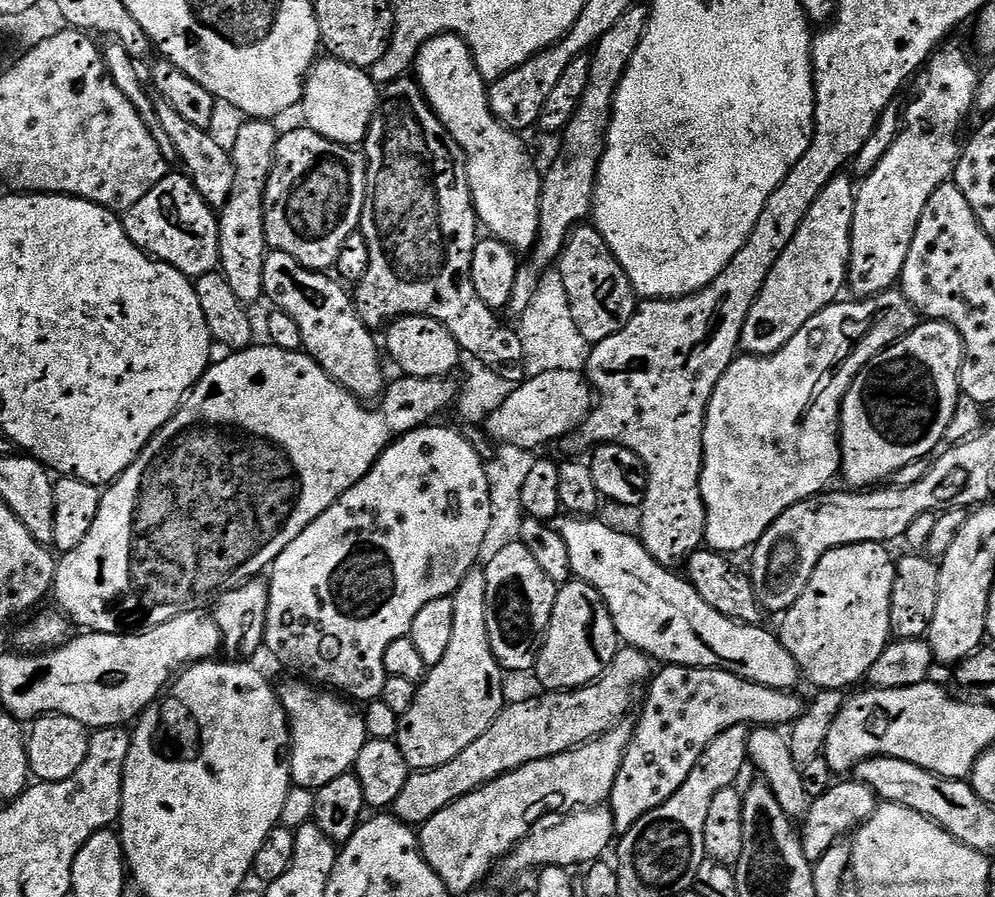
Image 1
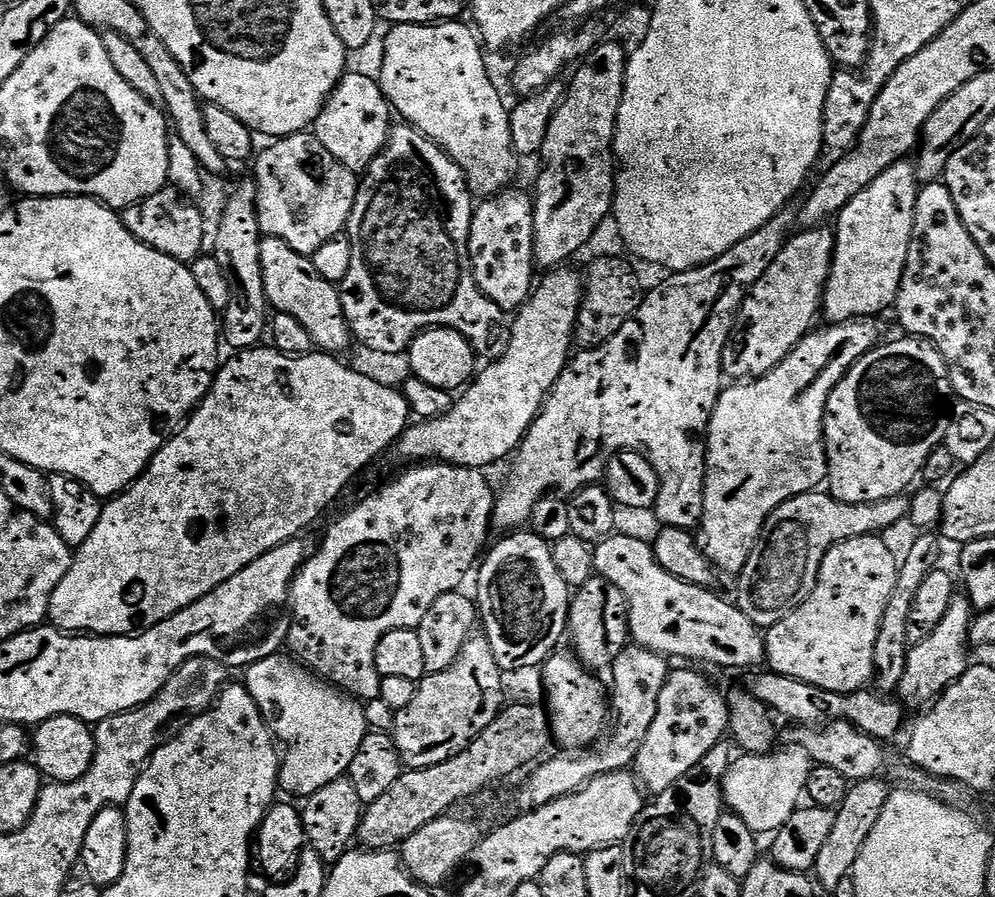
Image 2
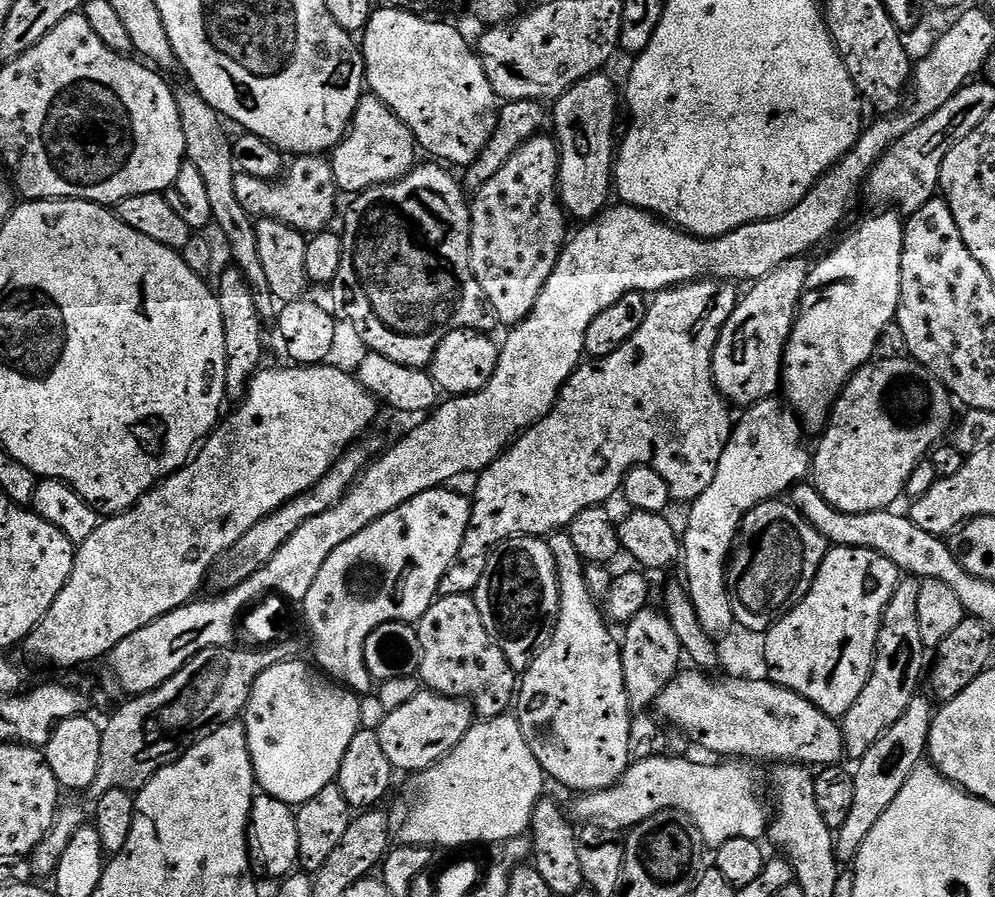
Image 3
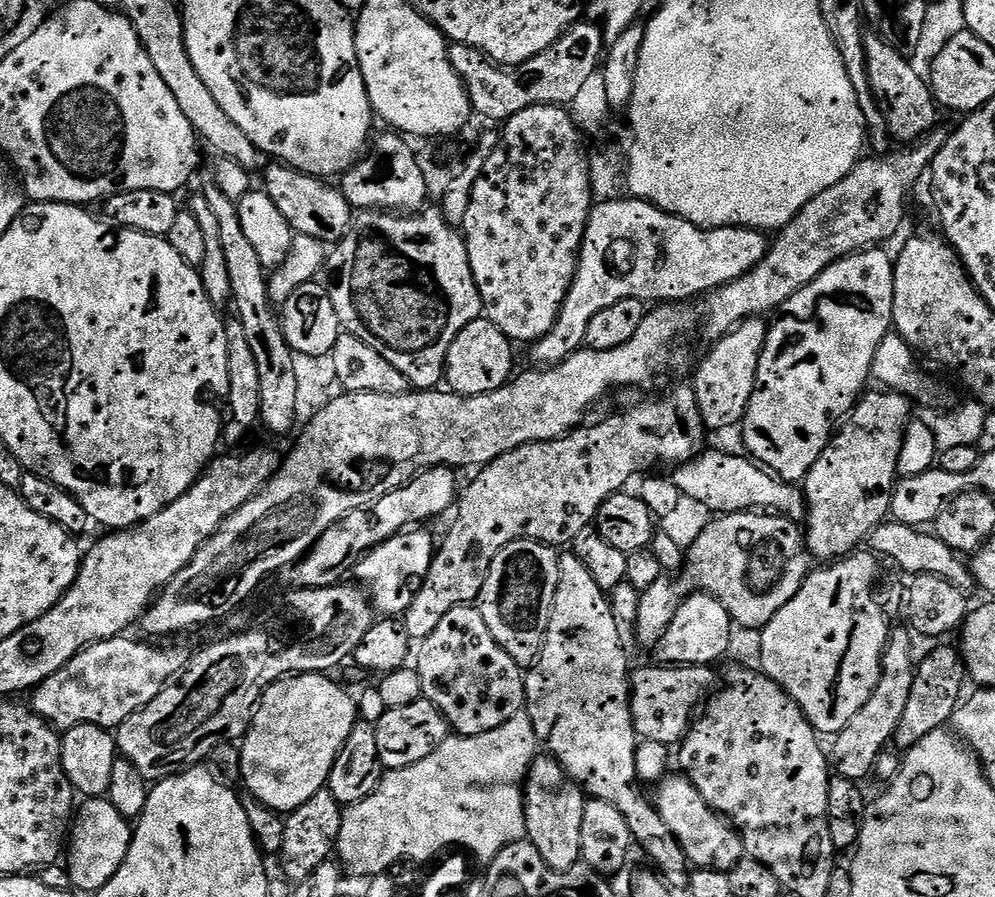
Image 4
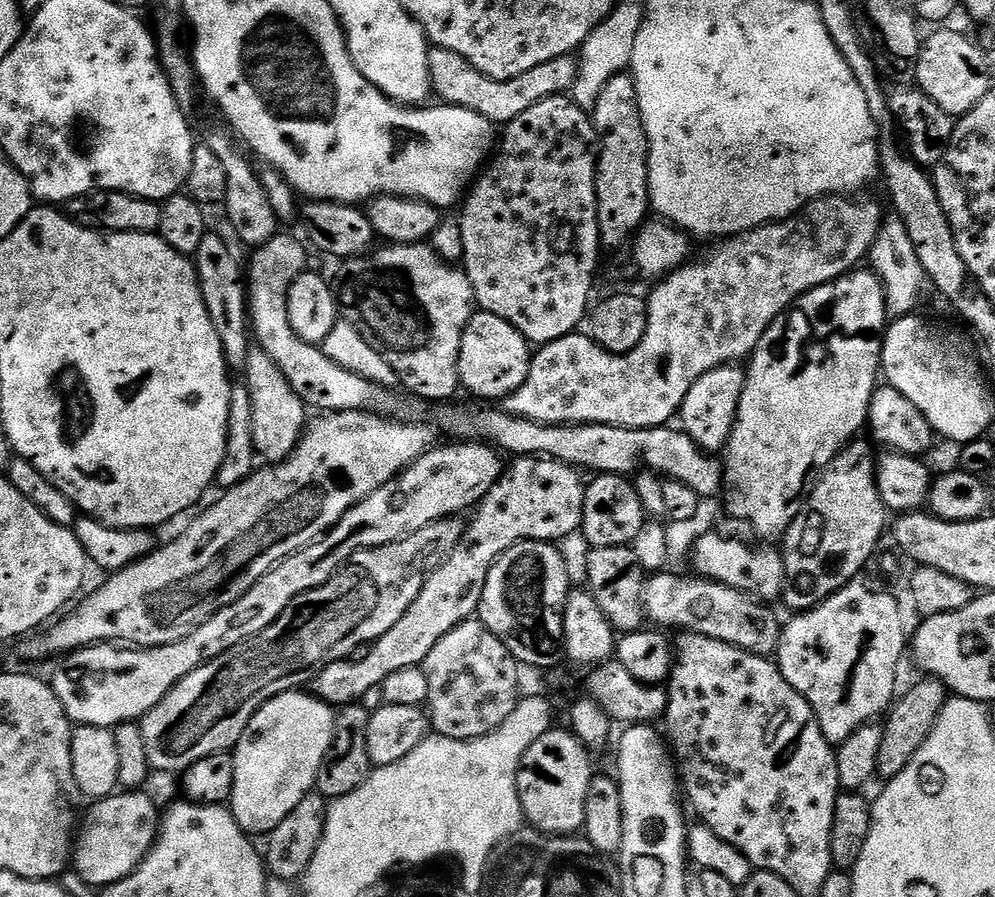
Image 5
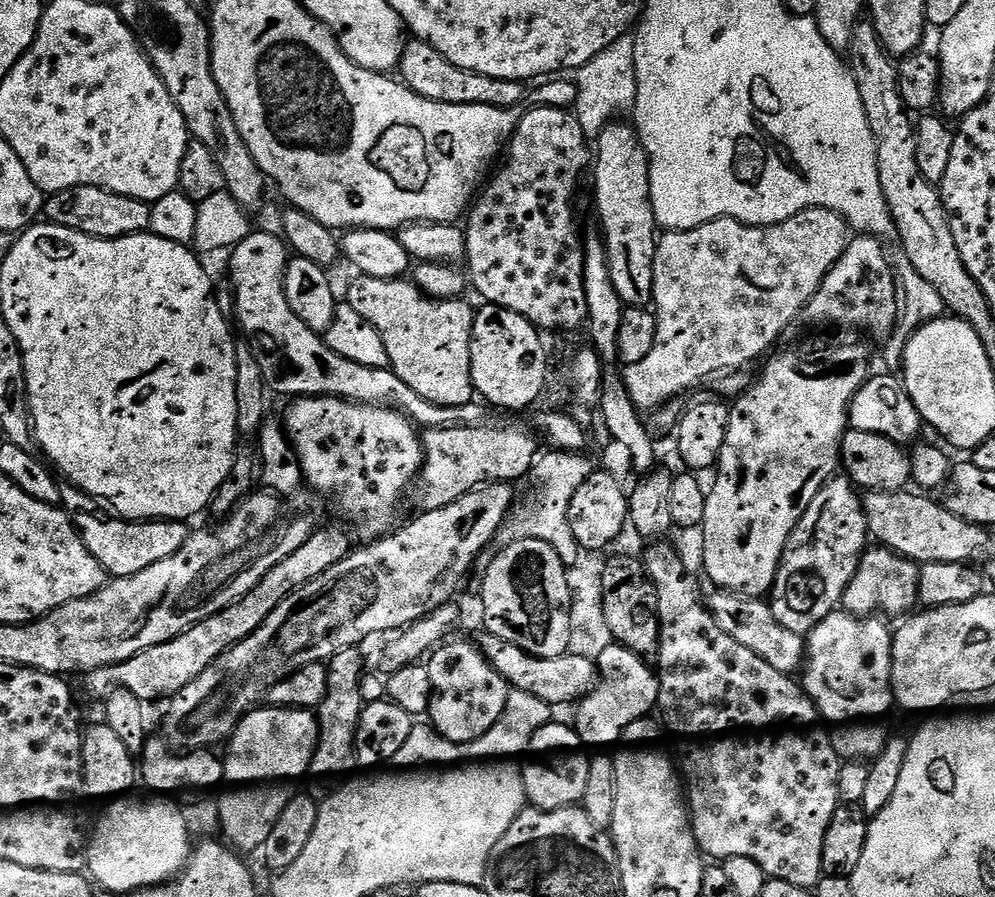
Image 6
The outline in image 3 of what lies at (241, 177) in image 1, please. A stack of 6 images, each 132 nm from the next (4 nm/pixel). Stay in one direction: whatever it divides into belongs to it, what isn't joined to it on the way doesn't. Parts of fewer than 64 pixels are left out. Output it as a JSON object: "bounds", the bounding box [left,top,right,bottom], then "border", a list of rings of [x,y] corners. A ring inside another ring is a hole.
{"bounds":[214,266,265,402],"border":[[[228,266],[221,274],[220,281],[214,284],[214,291],[218,298],[218,306],[222,306],[222,330],[226,334],[226,396],[229,401],[239,402],[248,390],[248,383],[265,363],[265,321],[256,310],[252,287],[248,285],[248,279],[240,268]]]}

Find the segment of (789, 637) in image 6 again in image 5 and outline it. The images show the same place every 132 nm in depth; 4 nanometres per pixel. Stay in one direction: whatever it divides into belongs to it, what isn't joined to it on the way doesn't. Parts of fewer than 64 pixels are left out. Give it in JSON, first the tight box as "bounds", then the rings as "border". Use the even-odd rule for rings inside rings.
{"bounds":[644,570,782,657],"border":[[[661,570],[649,575],[644,582],[644,614],[653,625],[661,629],[684,628],[688,632],[696,632],[699,636],[714,638],[726,642],[735,648],[741,648],[747,652],[753,652],[755,656],[771,657],[780,644],[782,631],[781,621],[776,621],[776,616],[771,612],[767,603],[761,602],[755,596],[749,596],[747,592],[734,590],[729,584],[719,584],[717,580],[707,578],[691,578],[675,576],[669,570]]]}

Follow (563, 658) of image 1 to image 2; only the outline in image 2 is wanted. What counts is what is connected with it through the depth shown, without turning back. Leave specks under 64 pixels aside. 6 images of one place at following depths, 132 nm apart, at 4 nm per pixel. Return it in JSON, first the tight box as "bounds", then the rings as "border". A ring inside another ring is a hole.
{"bounds":[568,575,630,670],"border":[[[593,575],[592,580],[586,582],[586,586],[575,589],[574,595],[571,597],[568,605],[568,632],[570,633],[570,640],[572,636],[573,646],[576,647],[574,655],[585,668],[589,670],[611,669],[613,662],[618,658],[618,654],[622,654],[622,650],[628,647],[630,643],[626,594],[622,594],[622,590],[618,590],[618,586],[614,586],[614,582]]]}

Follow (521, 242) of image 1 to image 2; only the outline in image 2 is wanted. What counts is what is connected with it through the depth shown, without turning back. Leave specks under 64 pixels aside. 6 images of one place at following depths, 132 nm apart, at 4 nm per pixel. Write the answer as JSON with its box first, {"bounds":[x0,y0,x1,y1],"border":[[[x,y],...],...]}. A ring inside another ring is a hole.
{"bounds":[378,22,518,197],"border":[[[464,22],[439,24],[397,24],[389,27],[384,40],[384,61],[380,64],[378,83],[395,115],[417,128],[447,152],[468,178],[468,186],[477,197],[497,195],[513,183],[518,157],[512,147],[509,105],[504,105],[492,76],[488,73],[486,55],[477,33]]]}

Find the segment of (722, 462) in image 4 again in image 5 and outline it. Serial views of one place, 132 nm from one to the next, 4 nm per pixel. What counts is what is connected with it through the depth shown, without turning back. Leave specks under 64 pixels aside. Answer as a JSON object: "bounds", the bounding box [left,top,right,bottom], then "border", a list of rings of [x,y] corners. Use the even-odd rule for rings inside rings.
{"bounds":[436,406,724,498],"border":[[[444,406],[440,413],[437,414],[436,418],[440,422],[439,427],[446,428],[450,433],[456,435],[453,437],[462,439],[466,442],[483,442],[489,446],[495,446],[501,453],[507,454],[507,452],[513,452],[511,455],[513,457],[519,458],[521,456],[538,456],[541,458],[547,458],[550,460],[557,460],[563,464],[571,464],[573,468],[577,470],[585,470],[584,468],[589,468],[589,473],[592,474],[607,474],[609,476],[623,476],[625,478],[631,477],[633,473],[641,467],[642,464],[647,471],[655,473],[656,476],[660,478],[667,478],[669,480],[677,480],[682,482],[686,486],[690,486],[690,490],[697,492],[701,498],[708,498],[708,496],[721,495],[722,489],[724,488],[724,469],[722,467],[721,461],[717,459],[715,455],[703,452],[694,441],[690,440],[682,430],[677,430],[675,432],[675,427],[665,426],[663,428],[619,428],[613,424],[539,424],[534,422],[530,418],[522,418],[521,416],[511,416],[509,412],[505,412],[503,407],[500,406],[480,406],[484,408],[448,408],[452,406]]]}

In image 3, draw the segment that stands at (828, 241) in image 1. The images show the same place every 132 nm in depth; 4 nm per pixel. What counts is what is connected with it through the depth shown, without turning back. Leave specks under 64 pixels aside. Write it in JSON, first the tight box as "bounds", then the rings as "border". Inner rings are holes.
{"bounds":[712,259,810,406],"border":[[[807,259],[791,260],[768,276],[755,281],[748,293],[739,297],[734,314],[726,322],[720,332],[716,349],[712,352],[712,378],[716,389],[729,405],[744,404],[751,406],[763,400],[775,397],[782,388],[782,369],[784,367],[784,351],[800,310],[800,300],[804,296],[804,287],[808,281],[810,264]]]}

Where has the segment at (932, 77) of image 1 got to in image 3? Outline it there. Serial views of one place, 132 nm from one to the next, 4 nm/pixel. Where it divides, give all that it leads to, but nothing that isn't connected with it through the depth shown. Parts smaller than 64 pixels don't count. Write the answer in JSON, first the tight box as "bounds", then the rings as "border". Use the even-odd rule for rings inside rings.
{"bounds":[782,211,905,433],"border":[[[899,211],[881,212],[884,212],[881,216],[872,216],[869,220],[862,221],[825,260],[813,263],[808,274],[800,310],[796,314],[784,351],[782,392],[783,395],[788,395],[787,403],[795,410],[809,433],[823,433],[832,405],[836,403],[844,385],[863,364],[869,363],[877,355],[876,343],[879,342],[880,335],[888,327],[891,329],[896,319],[902,282],[905,221]]]}

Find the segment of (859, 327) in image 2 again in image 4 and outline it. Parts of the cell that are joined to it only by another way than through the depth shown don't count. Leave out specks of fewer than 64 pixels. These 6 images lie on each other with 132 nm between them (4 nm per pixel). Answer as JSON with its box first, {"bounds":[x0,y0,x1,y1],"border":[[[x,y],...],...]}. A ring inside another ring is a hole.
{"bounds":[655,591,733,666],"border":[[[701,591],[693,592],[685,596],[666,634],[662,634],[660,641],[655,644],[655,663],[716,666],[723,656],[725,658],[729,655],[733,627],[732,615],[728,613],[728,605],[721,597]]]}

